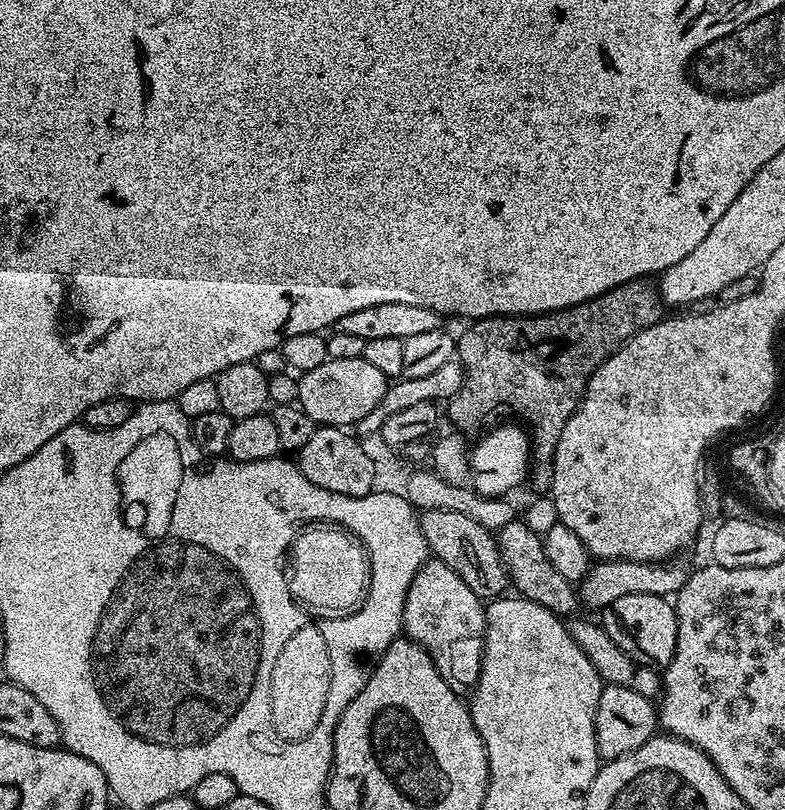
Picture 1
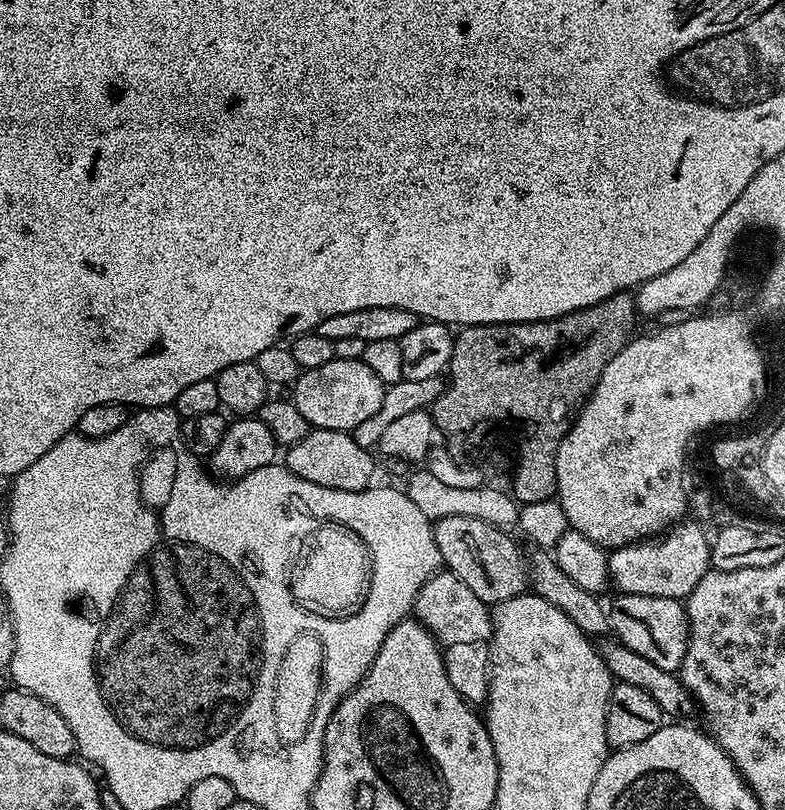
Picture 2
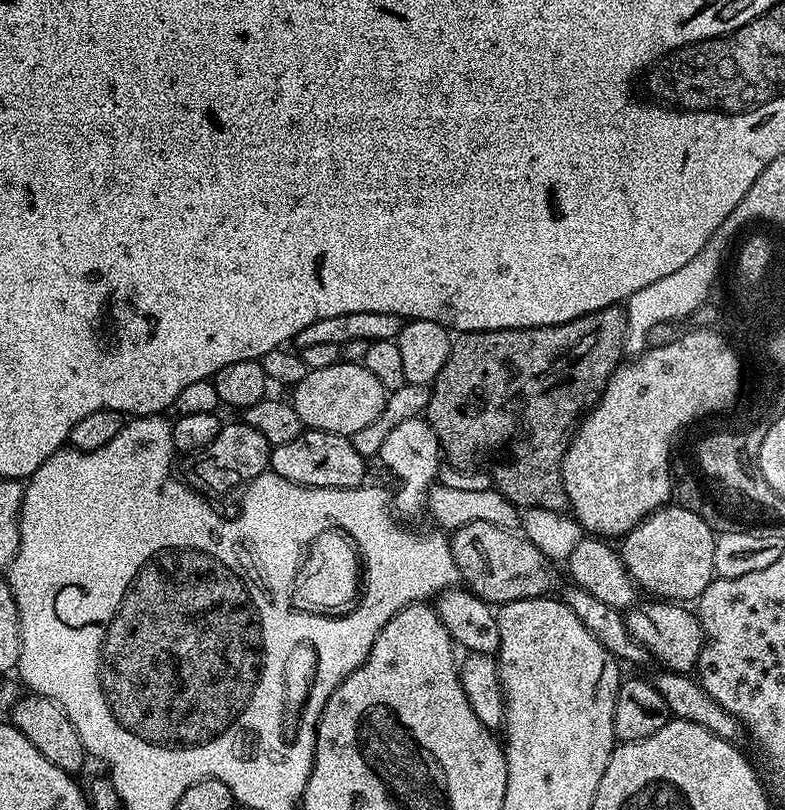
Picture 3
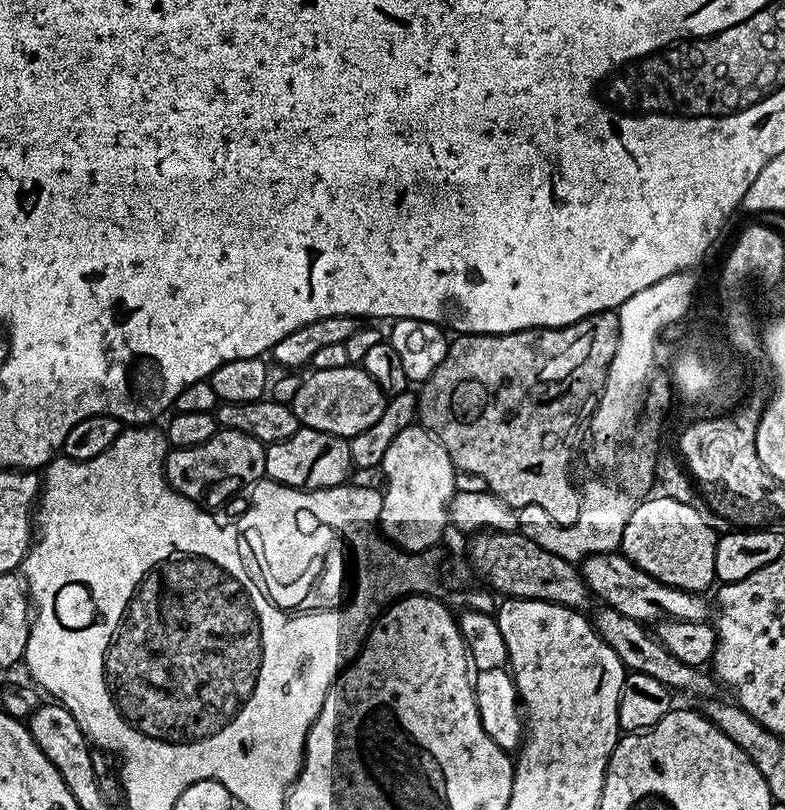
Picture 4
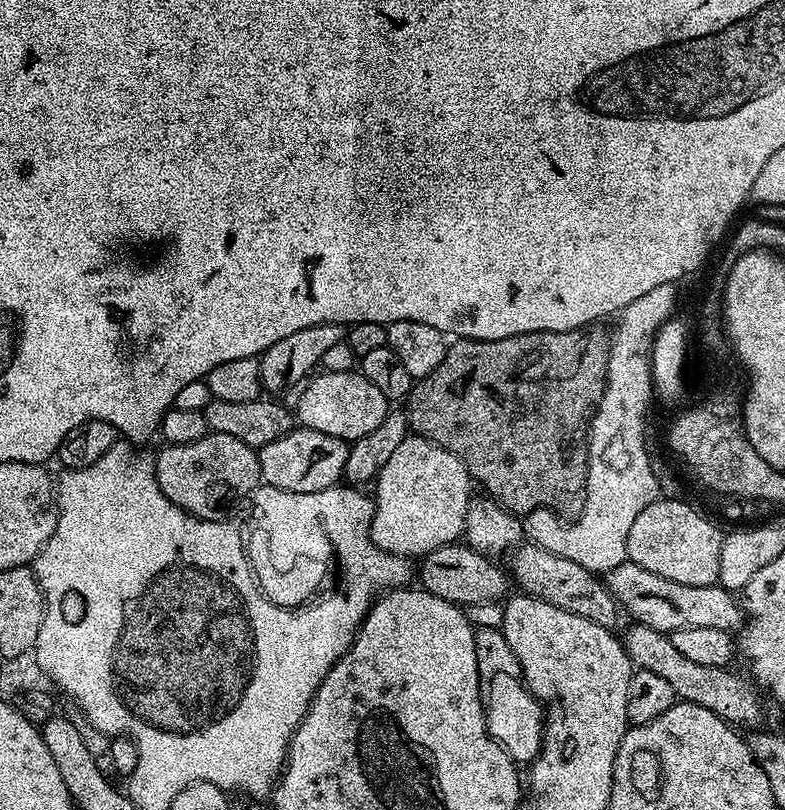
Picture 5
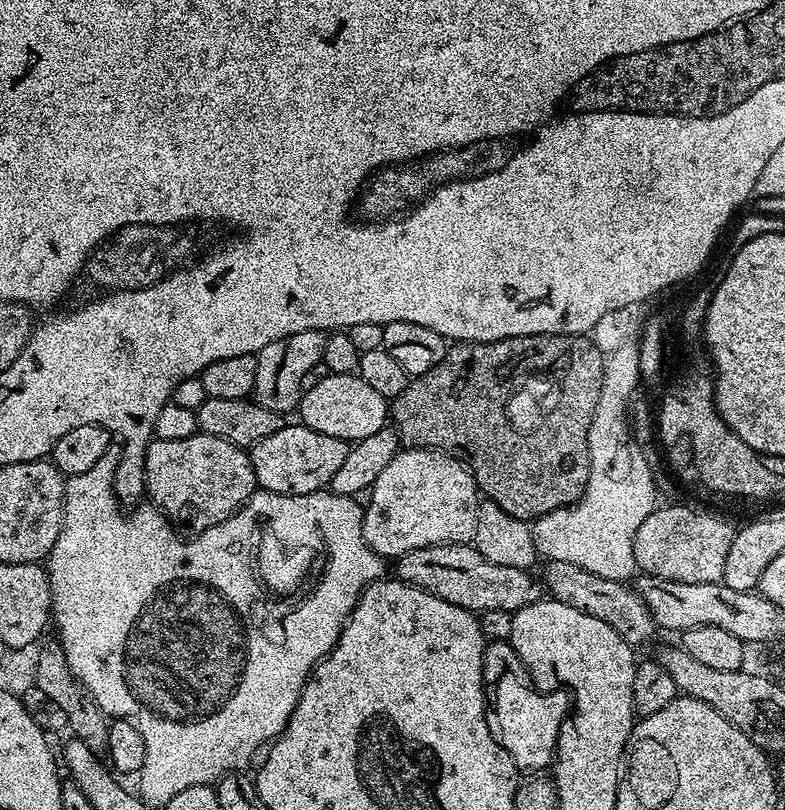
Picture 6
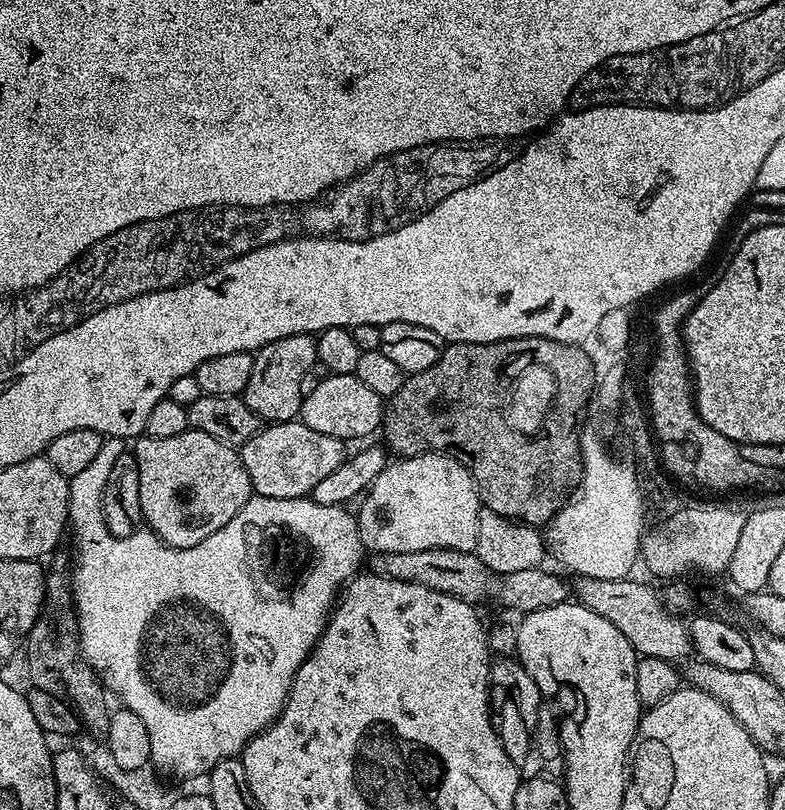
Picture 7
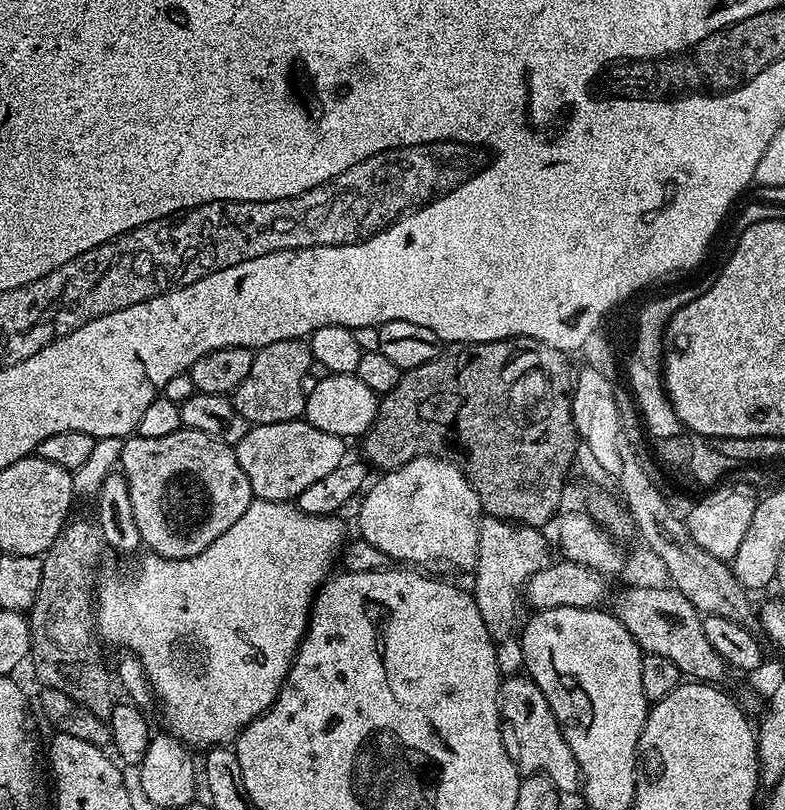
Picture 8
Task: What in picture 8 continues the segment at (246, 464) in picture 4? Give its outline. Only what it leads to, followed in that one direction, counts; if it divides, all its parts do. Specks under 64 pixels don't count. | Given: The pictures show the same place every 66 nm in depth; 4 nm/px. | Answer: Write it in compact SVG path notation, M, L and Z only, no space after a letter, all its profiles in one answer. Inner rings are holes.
M182 426L174 434L166 434L162 438L142 438L133 434L124 440L118 468L129 484L131 509L134 510L134 521L137 522L143 547L148 548L149 553L167 560L189 560L194 558L194 554L202 554L202 550L206 550L206 546L210 546L210 542L214 542L214 538L222 538L222 534L226 534L226 530L230 530L230 526L234 526L234 522L238 522L238 518L242 518L242 514L246 514L246 510L252 505L254 499L250 490L250 482L246 479L246 474L242 474L242 466L238 466L235 447L210 438L210 434L202 434L202 430L190 430Z

